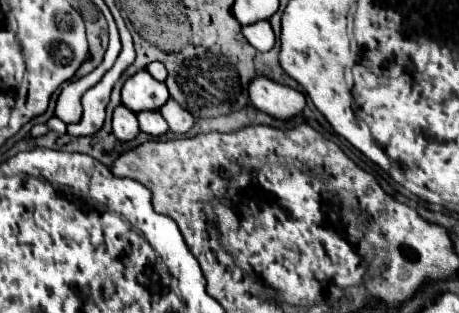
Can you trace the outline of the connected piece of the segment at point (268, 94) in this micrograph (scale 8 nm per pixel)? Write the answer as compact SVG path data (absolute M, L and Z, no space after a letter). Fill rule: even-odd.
M257 76L249 84L249 98L261 110L277 120L287 120L305 108L305 96L281 82Z

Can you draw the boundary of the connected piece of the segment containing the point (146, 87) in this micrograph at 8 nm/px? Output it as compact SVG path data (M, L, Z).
M147 70L135 72L121 90L121 102L133 112L159 110L169 98L165 82L157 82Z

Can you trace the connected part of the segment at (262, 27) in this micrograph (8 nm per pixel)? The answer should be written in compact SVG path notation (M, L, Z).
M259 20L259 22L253 22L249 26L243 26L243 36L259 52L267 52L275 46L275 34L273 34L269 20Z

